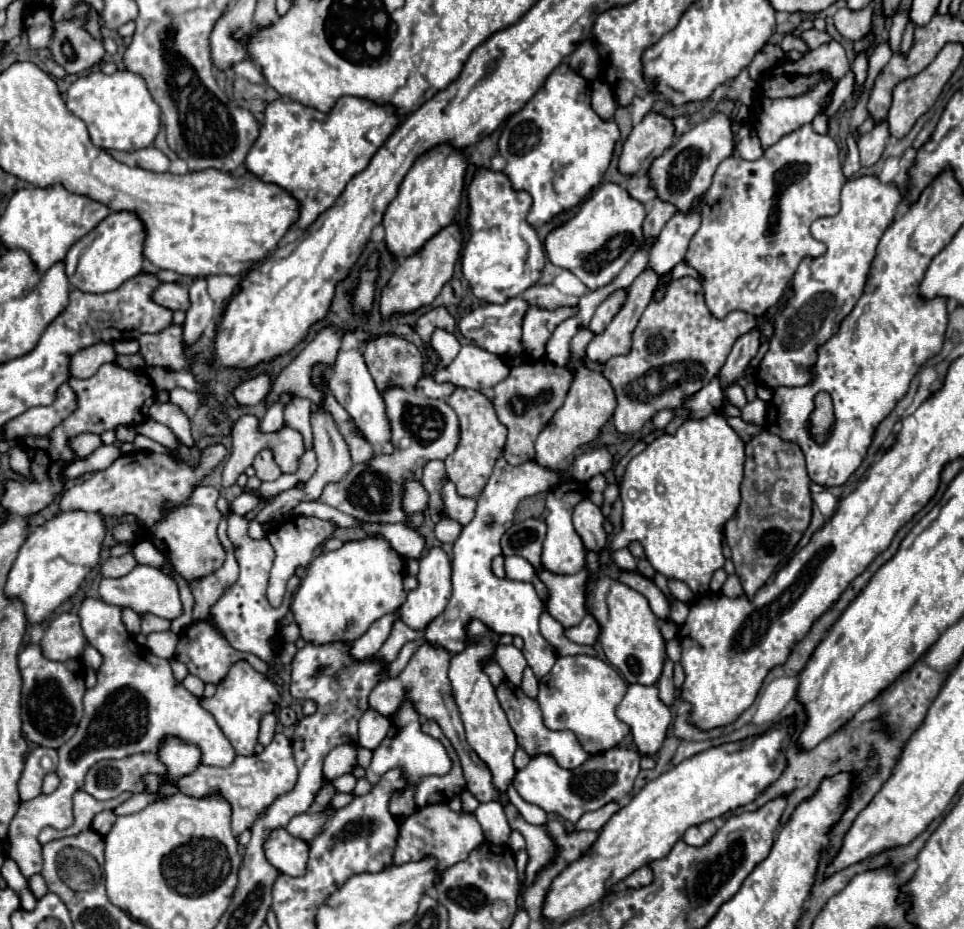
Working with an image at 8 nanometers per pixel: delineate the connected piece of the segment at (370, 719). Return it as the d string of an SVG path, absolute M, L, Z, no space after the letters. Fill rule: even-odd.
M368 709L358 725L358 746L370 750L376 749L390 729L390 719L382 717L378 711Z

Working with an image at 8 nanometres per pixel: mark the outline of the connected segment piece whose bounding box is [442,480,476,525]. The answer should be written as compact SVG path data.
M447 480L442 488L442 499L446 503L448 517L466 525L474 519L474 509L476 509L476 499L472 497L462 497L458 495L454 483Z

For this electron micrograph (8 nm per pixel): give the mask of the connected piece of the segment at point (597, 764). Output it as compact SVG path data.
M614 747L606 753L592 755L578 769L568 771L556 765L556 761L548 755L536 755L530 763L516 771L514 787L520 797L532 805L538 805L546 813L556 813L570 823L576 823L584 813L598 811L606 803L622 803L624 797L634 789L634 779L640 773L640 755L628 747Z

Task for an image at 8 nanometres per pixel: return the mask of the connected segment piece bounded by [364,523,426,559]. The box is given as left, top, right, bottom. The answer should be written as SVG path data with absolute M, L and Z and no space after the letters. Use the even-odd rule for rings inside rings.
M366 523L366 533L382 533L394 551L398 551L406 559L420 559L422 551L426 547L426 537L420 535L416 529L410 529L406 523L394 523L394 525L378 525L378 523Z

